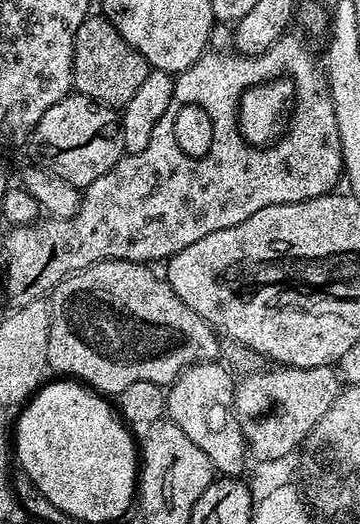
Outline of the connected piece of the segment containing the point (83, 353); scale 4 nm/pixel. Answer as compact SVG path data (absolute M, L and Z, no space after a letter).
M97 260L61 280L48 296L47 365L63 377L73 378L99 394L117 394L132 386L132 382L156 382L169 386L184 369L203 364L205 360L217 361L220 356L219 333L150 268L153 267L135 264L133 260Z

